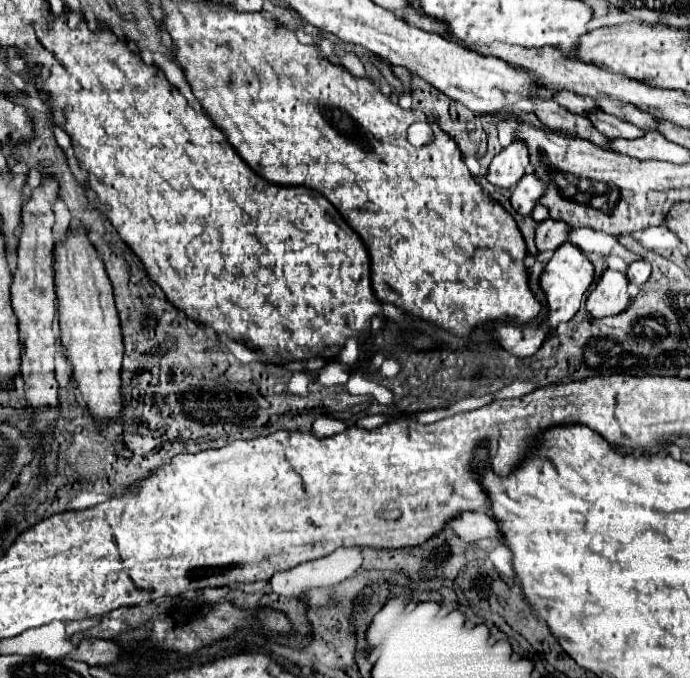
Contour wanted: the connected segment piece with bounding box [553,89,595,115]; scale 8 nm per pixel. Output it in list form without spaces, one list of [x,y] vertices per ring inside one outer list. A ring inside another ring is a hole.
[[[563,89],[563,91],[559,91],[559,93],[555,93],[555,97],[553,97],[559,105],[563,105],[565,109],[569,109],[569,111],[573,111],[573,113],[577,113],[577,115],[585,115],[587,111],[591,111],[595,105],[595,101],[591,99],[591,97],[583,97],[583,95],[577,95],[577,93],[573,93],[573,91],[567,91],[567,89]]]

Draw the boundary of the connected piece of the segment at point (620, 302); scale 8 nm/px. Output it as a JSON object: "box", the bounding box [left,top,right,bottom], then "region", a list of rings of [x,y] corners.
{"box":[587,269,631,317],"region":[[[607,269],[601,275],[601,279],[597,281],[595,289],[587,297],[587,311],[593,317],[617,315],[631,301],[631,295],[629,295],[627,287],[629,287],[629,283],[627,283],[625,273]]]}

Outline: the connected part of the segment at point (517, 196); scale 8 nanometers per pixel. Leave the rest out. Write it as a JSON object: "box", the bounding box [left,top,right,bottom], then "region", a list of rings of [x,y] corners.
{"box":[511,173,543,215],"region":[[[529,173],[519,181],[519,185],[515,185],[511,193],[511,205],[519,215],[531,215],[541,195],[543,195],[543,183],[539,183],[539,179],[535,179],[535,175]]]}

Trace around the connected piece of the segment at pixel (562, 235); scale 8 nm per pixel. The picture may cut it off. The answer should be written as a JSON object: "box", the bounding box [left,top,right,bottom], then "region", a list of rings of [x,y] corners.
{"box":[535,219,569,253],"region":[[[545,219],[543,223],[537,225],[535,245],[537,245],[539,253],[555,251],[559,245],[563,245],[567,241],[567,235],[569,235],[569,227],[565,223],[559,223],[559,221],[553,221],[553,219]]]}

